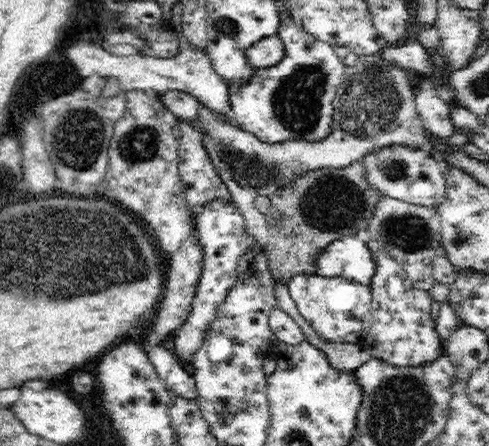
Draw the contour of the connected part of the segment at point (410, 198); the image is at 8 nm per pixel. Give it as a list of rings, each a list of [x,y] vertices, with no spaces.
[[[386,145],[364,155],[362,163],[365,181],[382,193],[383,197],[427,207],[436,207],[447,197],[445,165],[426,150],[408,145]]]

